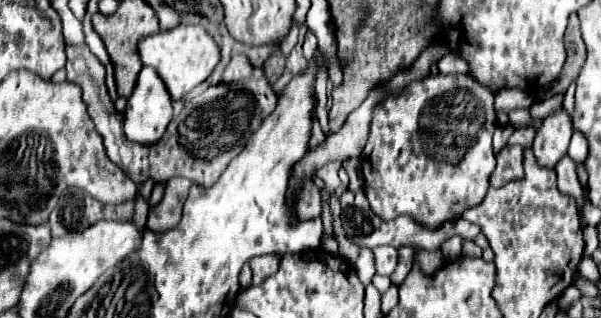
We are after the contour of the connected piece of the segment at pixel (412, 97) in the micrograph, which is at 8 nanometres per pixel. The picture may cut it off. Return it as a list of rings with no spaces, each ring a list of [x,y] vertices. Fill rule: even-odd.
[[[435,75],[409,83],[401,93],[385,93],[383,103],[377,103],[371,119],[371,133],[359,157],[363,191],[371,211],[391,221],[399,215],[411,215],[427,227],[439,227],[445,221],[455,221],[465,209],[481,203],[489,189],[489,175],[495,167],[493,131],[497,129],[493,91],[481,87],[469,75]]]

